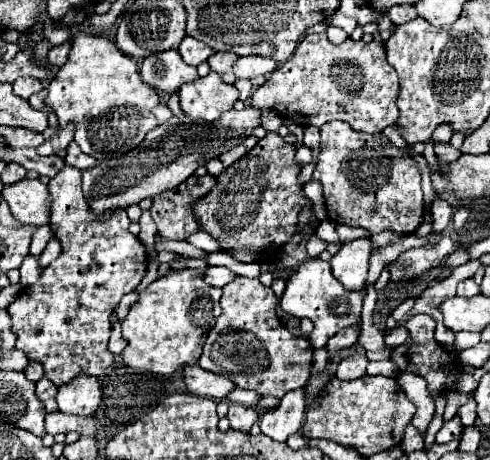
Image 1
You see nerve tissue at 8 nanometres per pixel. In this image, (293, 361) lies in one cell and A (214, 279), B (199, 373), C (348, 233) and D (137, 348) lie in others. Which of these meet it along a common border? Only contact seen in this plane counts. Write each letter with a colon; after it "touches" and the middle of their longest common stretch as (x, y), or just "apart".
A: touches (228, 283)
B: touches (216, 373)
C: apart
D: touches (213, 326)

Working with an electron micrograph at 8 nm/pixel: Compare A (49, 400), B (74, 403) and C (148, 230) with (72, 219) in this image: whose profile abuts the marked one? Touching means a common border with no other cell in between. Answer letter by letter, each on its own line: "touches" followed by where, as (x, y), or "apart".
A: touches (51, 380)
B: touches (78, 375)
C: touches (143, 243)

